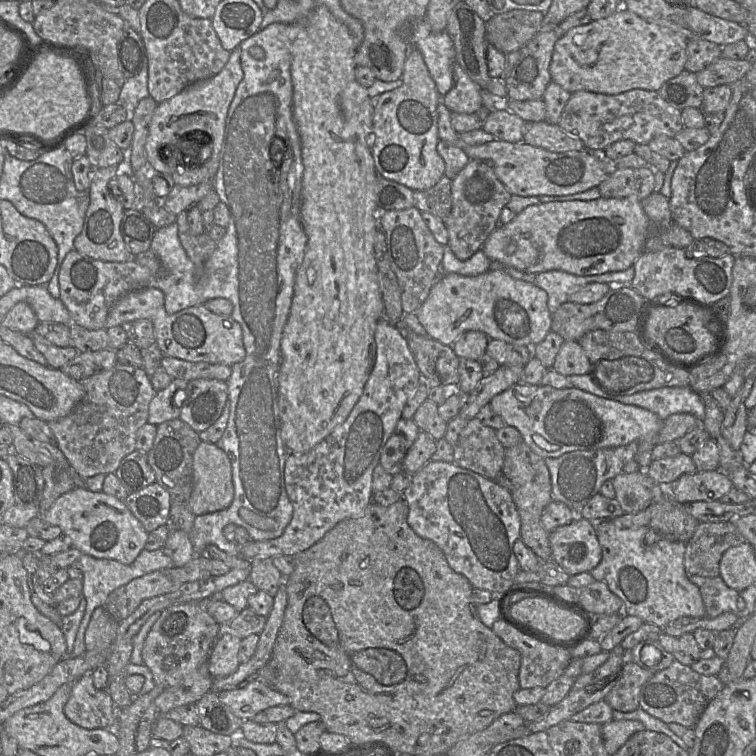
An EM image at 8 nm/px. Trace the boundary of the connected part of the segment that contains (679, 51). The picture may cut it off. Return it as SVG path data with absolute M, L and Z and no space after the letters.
M621 7L606 18L574 27L558 38L549 68L551 81L571 94L588 91L617 95L634 89L658 91L665 82L685 70L687 41L682 35L650 23Z

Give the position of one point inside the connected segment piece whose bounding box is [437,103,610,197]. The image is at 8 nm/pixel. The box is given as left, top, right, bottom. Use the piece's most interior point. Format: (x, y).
(525, 170)

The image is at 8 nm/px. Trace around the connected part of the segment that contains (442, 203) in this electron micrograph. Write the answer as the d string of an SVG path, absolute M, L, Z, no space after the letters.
M445 175L430 189L413 191L413 207L428 212L445 223L451 211L451 183Z

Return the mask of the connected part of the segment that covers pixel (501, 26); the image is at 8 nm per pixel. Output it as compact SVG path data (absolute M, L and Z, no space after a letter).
M511 10L494 15L486 22L486 39L508 55L523 48L541 30L544 13Z

